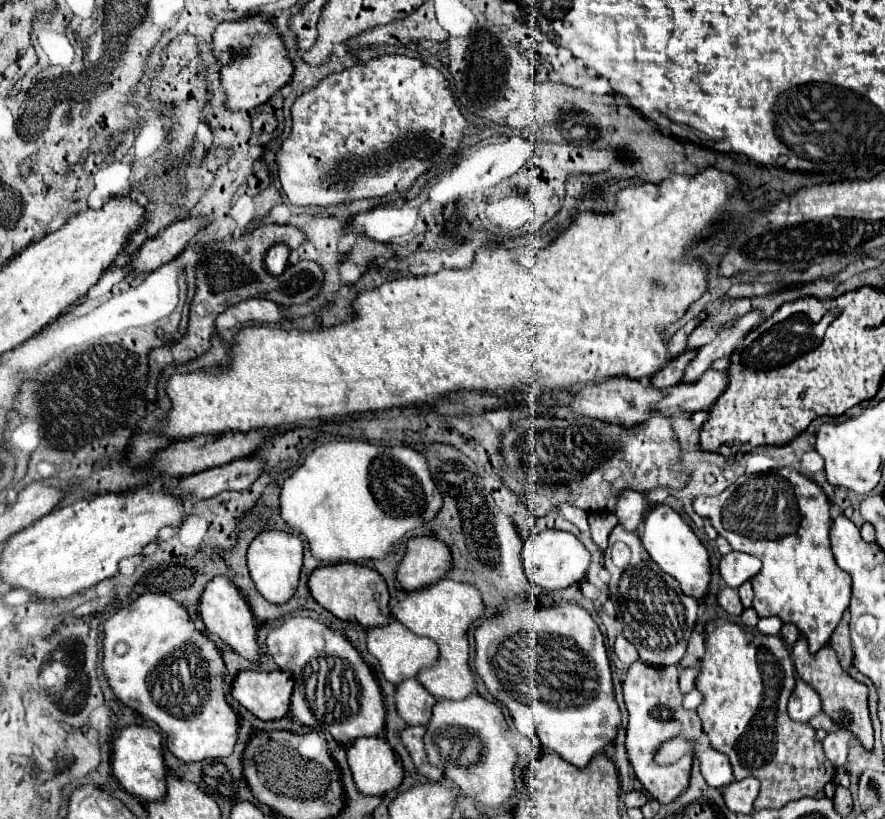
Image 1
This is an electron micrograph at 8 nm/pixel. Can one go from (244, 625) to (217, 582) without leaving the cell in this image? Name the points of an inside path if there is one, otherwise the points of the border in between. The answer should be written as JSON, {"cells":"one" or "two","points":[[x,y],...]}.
{"cells":"one","points":[[240,622],[226,602]]}

